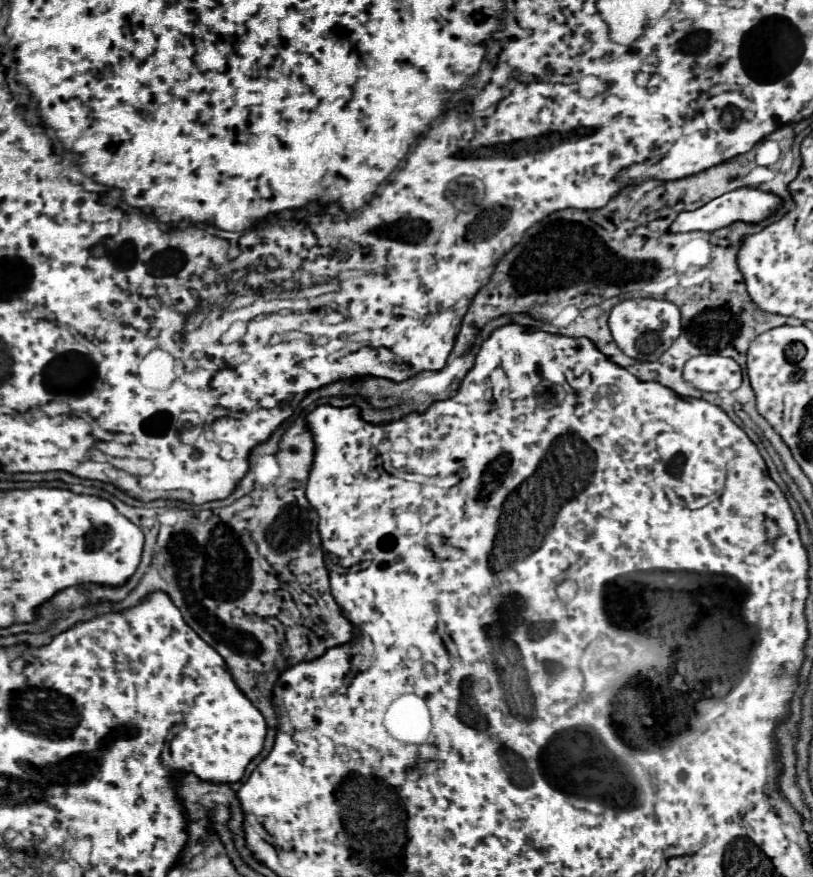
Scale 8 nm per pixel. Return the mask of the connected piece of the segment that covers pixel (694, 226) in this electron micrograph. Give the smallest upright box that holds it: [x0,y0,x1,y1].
[671,187,781,233]

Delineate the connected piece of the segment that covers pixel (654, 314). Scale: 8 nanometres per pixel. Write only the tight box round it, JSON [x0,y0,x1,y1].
[609,299,681,361]

